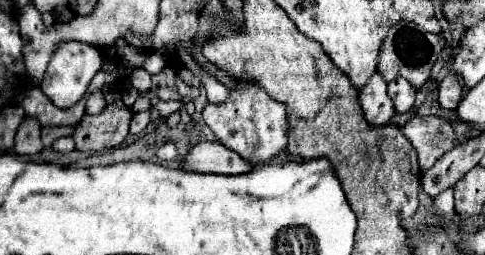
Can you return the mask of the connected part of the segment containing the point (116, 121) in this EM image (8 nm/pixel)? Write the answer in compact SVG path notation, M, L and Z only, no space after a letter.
M123 101L107 105L99 115L85 115L83 123L75 131L75 148L79 151L97 153L109 147L117 147L129 133L129 121L133 113Z

